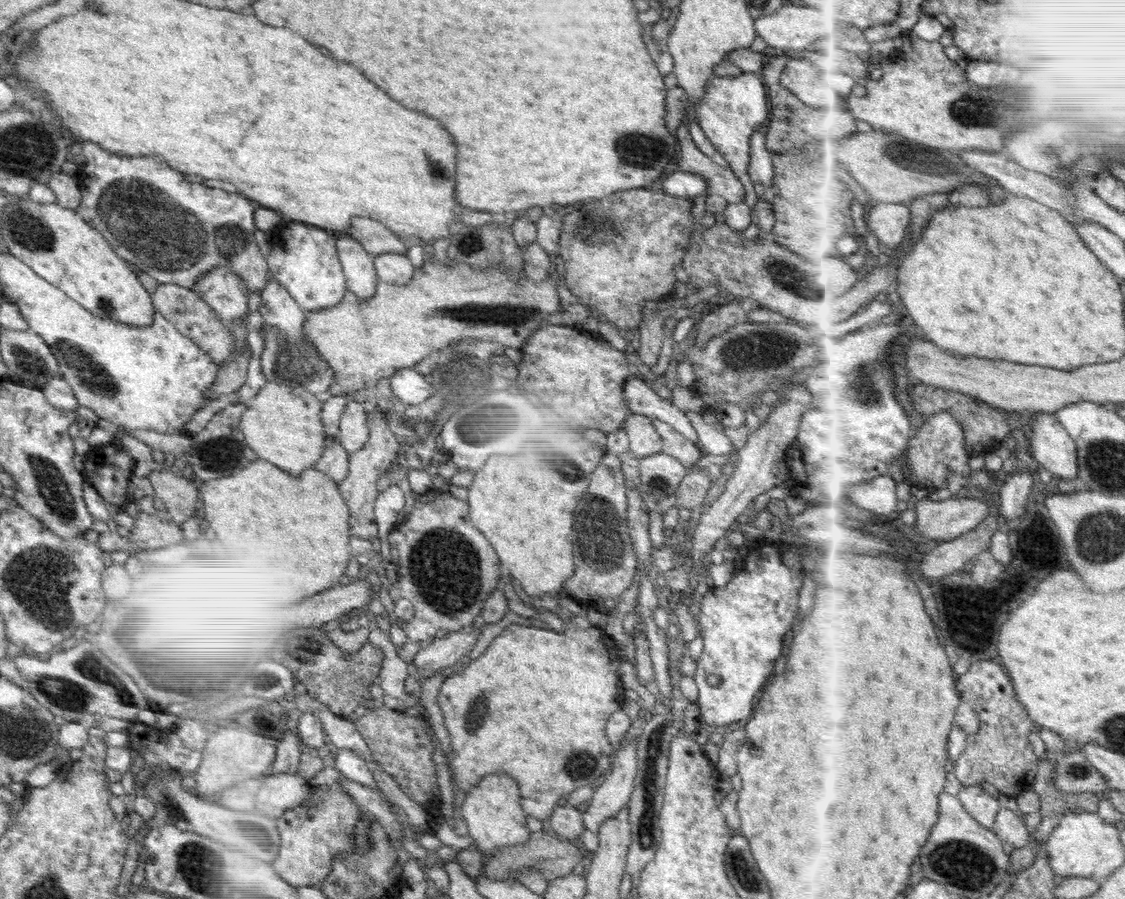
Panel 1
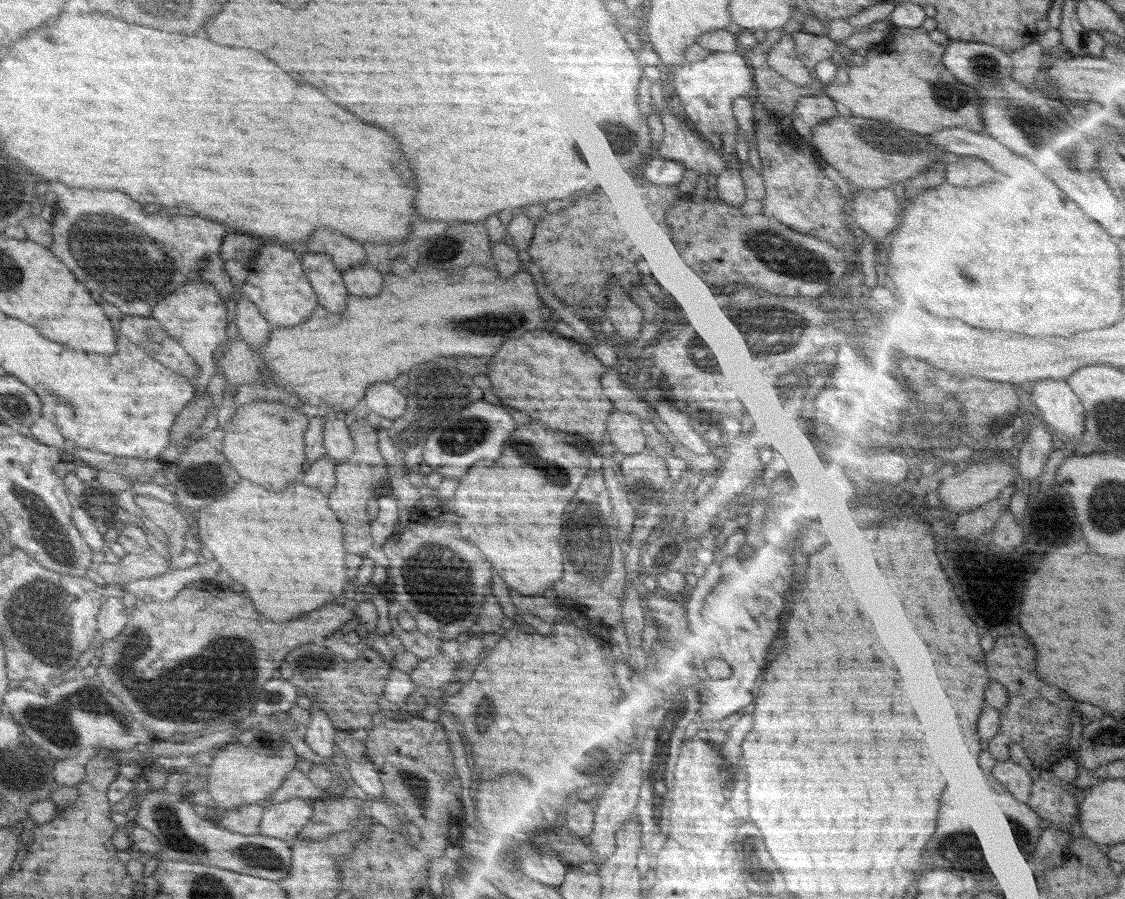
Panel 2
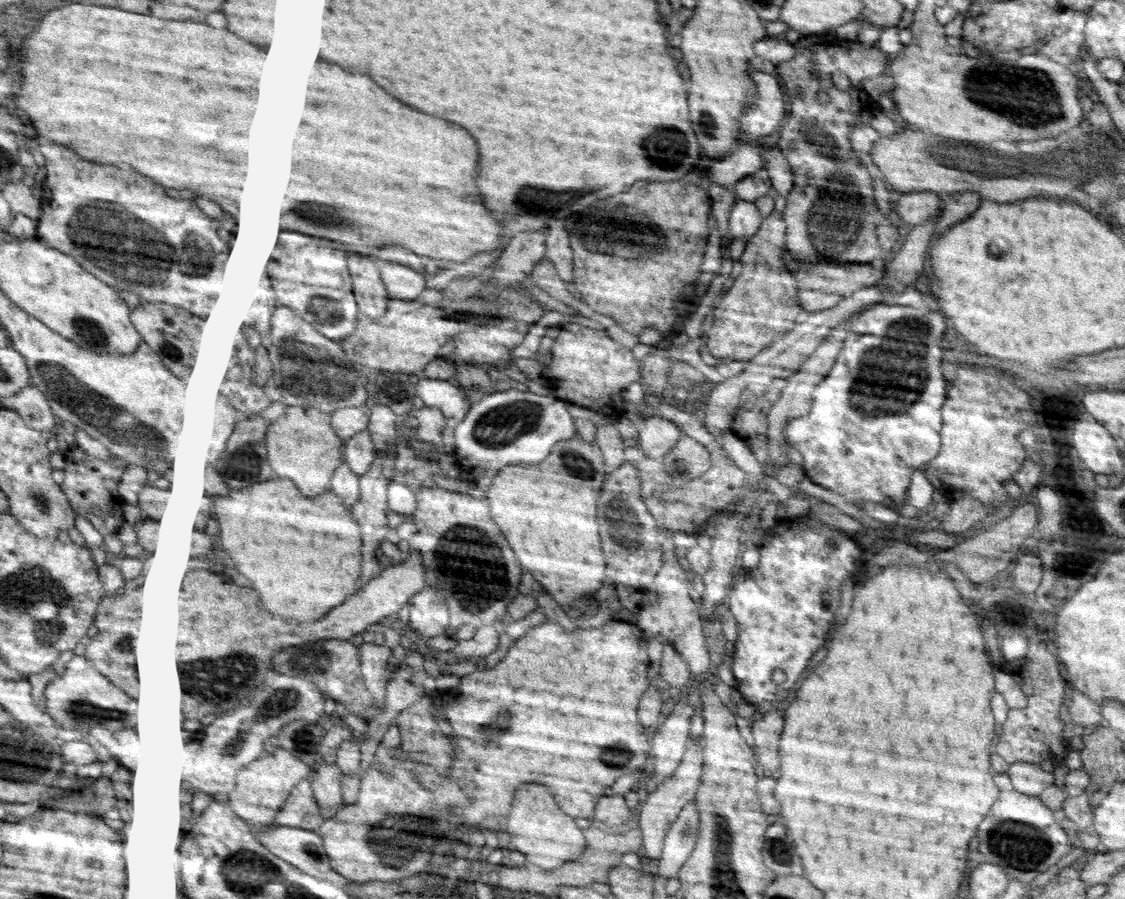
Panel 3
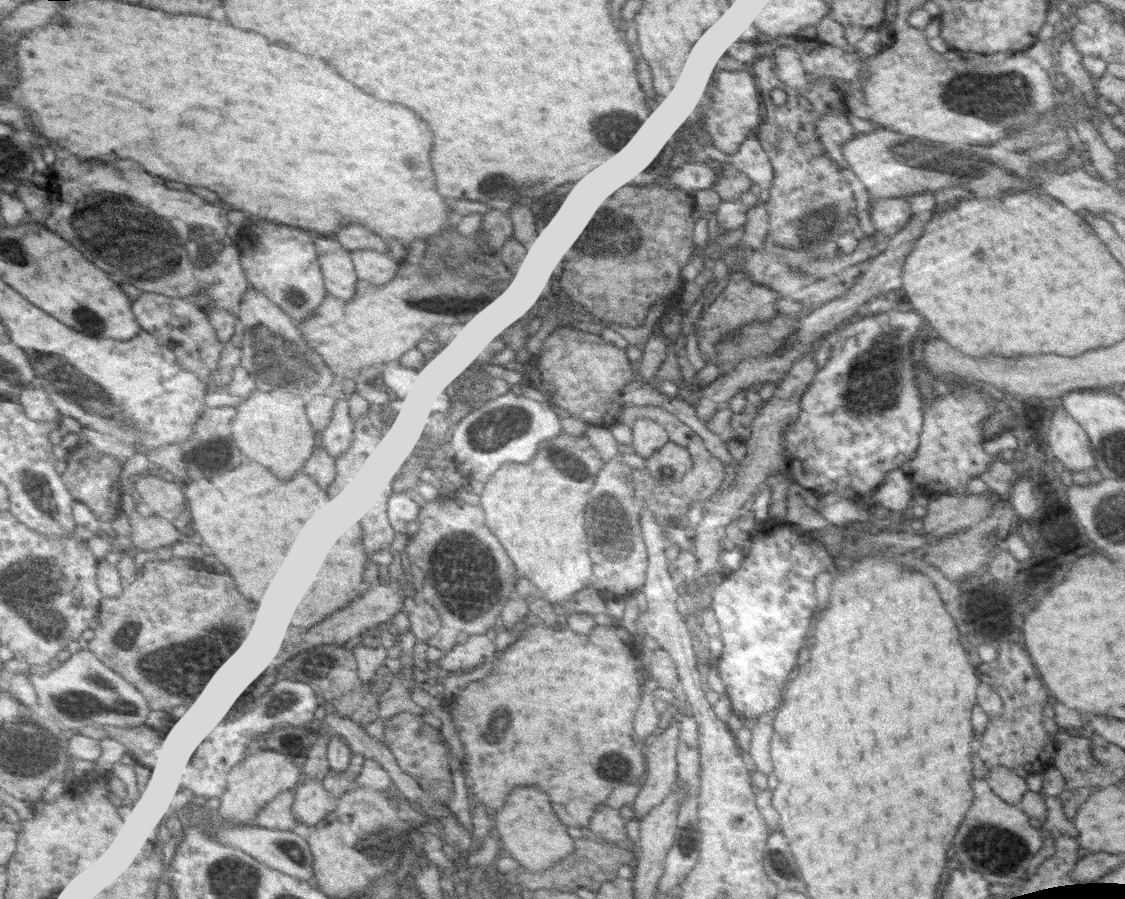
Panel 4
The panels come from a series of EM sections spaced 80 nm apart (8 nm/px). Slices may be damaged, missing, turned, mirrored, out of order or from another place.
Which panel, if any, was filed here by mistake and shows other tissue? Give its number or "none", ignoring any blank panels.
none

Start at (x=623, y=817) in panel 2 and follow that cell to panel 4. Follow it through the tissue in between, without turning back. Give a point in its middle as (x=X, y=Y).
(x=663, y=775)

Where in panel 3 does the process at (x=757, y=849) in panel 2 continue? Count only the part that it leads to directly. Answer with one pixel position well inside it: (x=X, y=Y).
(x=778, y=854)

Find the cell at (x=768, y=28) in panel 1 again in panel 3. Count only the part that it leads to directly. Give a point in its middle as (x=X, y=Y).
(x=815, y=8)

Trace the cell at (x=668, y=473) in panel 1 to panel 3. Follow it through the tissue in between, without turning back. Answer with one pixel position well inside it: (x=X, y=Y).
(x=690, y=459)

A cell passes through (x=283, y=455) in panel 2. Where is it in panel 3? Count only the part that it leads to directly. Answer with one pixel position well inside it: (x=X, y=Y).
(x=301, y=445)

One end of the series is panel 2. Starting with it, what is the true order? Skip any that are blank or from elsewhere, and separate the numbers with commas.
2, 1, 4, 3

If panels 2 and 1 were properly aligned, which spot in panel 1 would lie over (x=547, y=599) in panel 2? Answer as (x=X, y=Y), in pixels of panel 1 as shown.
(x=553, y=594)

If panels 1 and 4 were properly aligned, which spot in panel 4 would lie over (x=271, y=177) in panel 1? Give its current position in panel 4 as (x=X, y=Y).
(x=243, y=178)

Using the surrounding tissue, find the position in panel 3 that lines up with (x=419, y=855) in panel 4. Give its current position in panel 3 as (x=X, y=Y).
(x=434, y=852)

